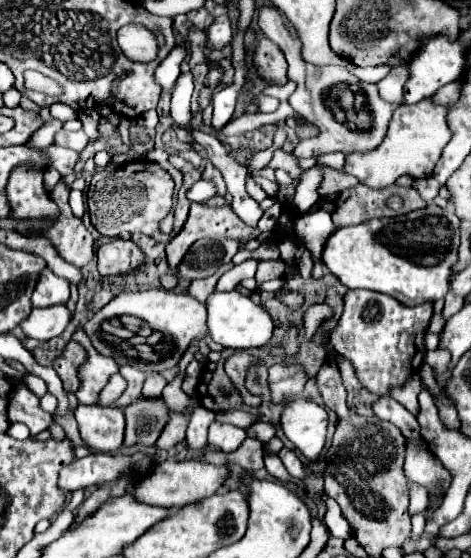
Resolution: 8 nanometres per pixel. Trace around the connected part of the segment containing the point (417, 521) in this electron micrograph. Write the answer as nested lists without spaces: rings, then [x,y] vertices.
[[[423,513],[416,514],[411,518],[412,529],[410,533],[410,538],[412,540],[418,540],[420,535],[424,532],[425,527],[425,517]]]

